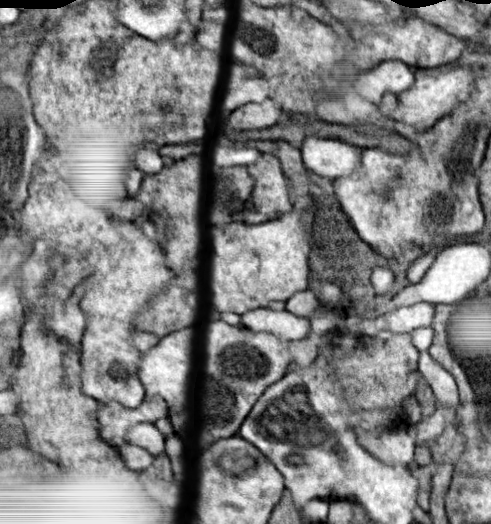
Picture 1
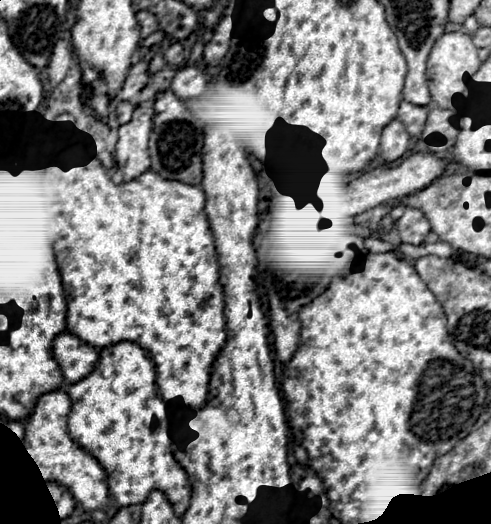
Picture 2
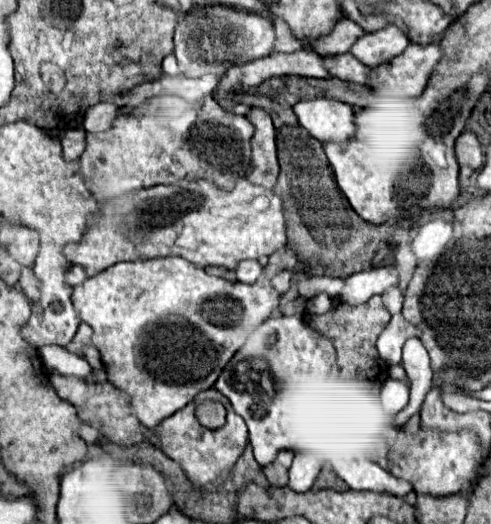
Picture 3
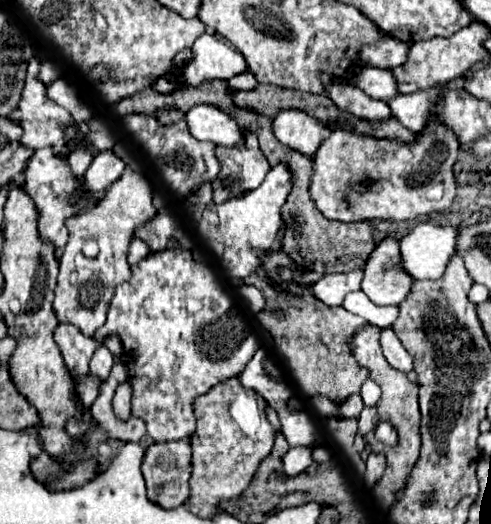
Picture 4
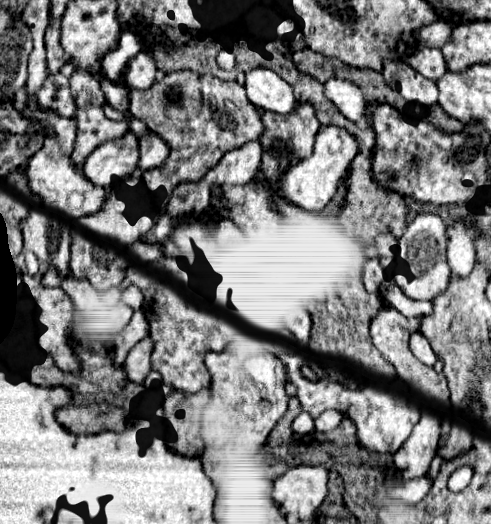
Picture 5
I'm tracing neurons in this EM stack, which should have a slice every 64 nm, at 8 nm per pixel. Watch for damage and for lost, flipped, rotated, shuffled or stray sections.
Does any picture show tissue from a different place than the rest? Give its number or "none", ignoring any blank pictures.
2

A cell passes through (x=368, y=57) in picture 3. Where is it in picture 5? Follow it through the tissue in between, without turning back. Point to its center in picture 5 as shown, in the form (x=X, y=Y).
(x=435, y=36)

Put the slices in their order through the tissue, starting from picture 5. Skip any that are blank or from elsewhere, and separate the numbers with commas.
5, 4, 1, 3

